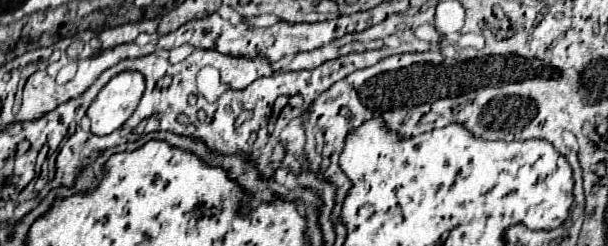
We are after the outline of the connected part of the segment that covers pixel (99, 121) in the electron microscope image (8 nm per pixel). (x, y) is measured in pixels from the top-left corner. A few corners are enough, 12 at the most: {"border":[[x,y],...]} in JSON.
{"border":[[115,75],[87,115],[95,135],[119,129],[139,105],[145,77]]}

